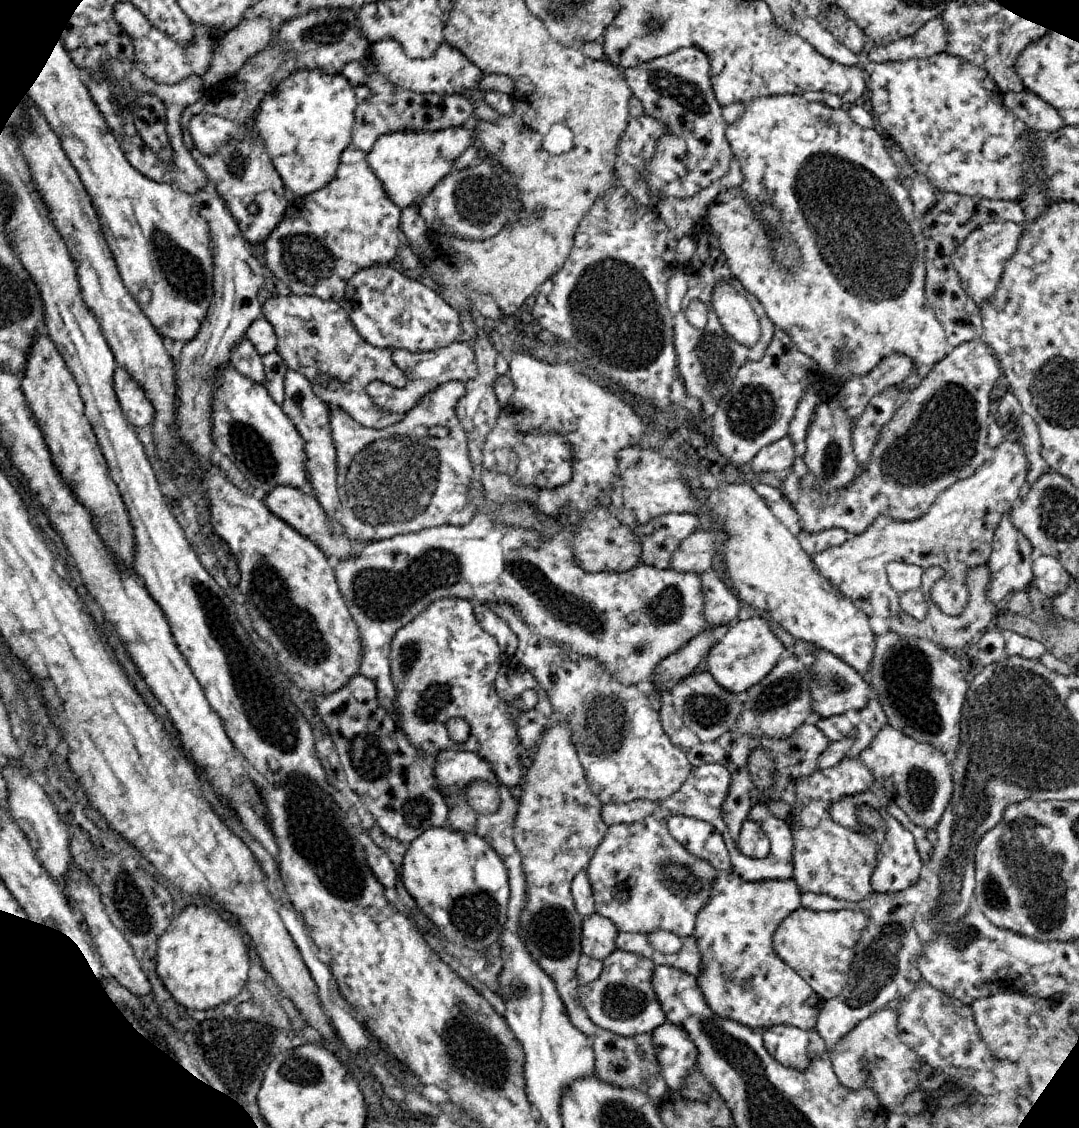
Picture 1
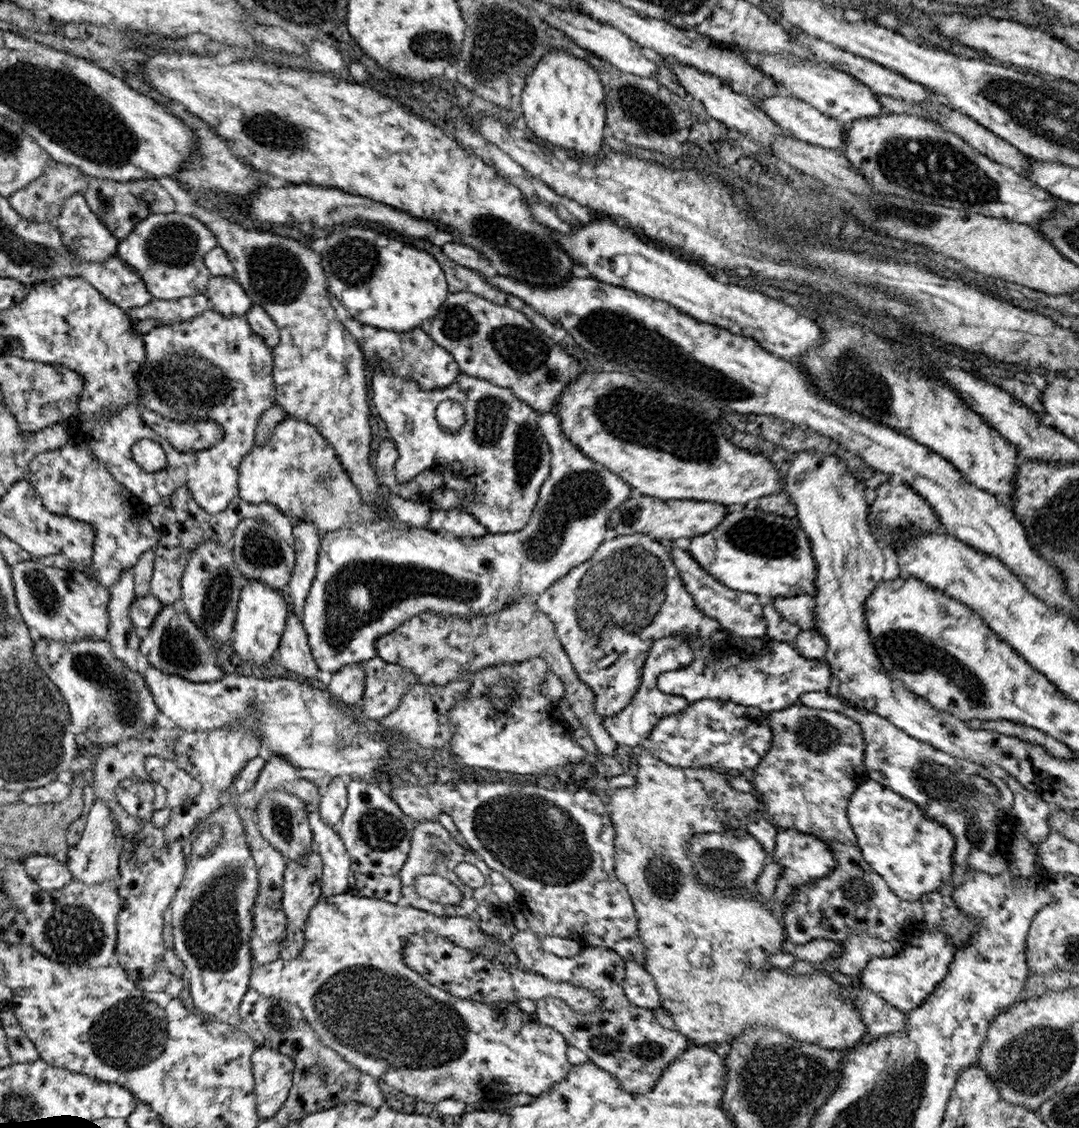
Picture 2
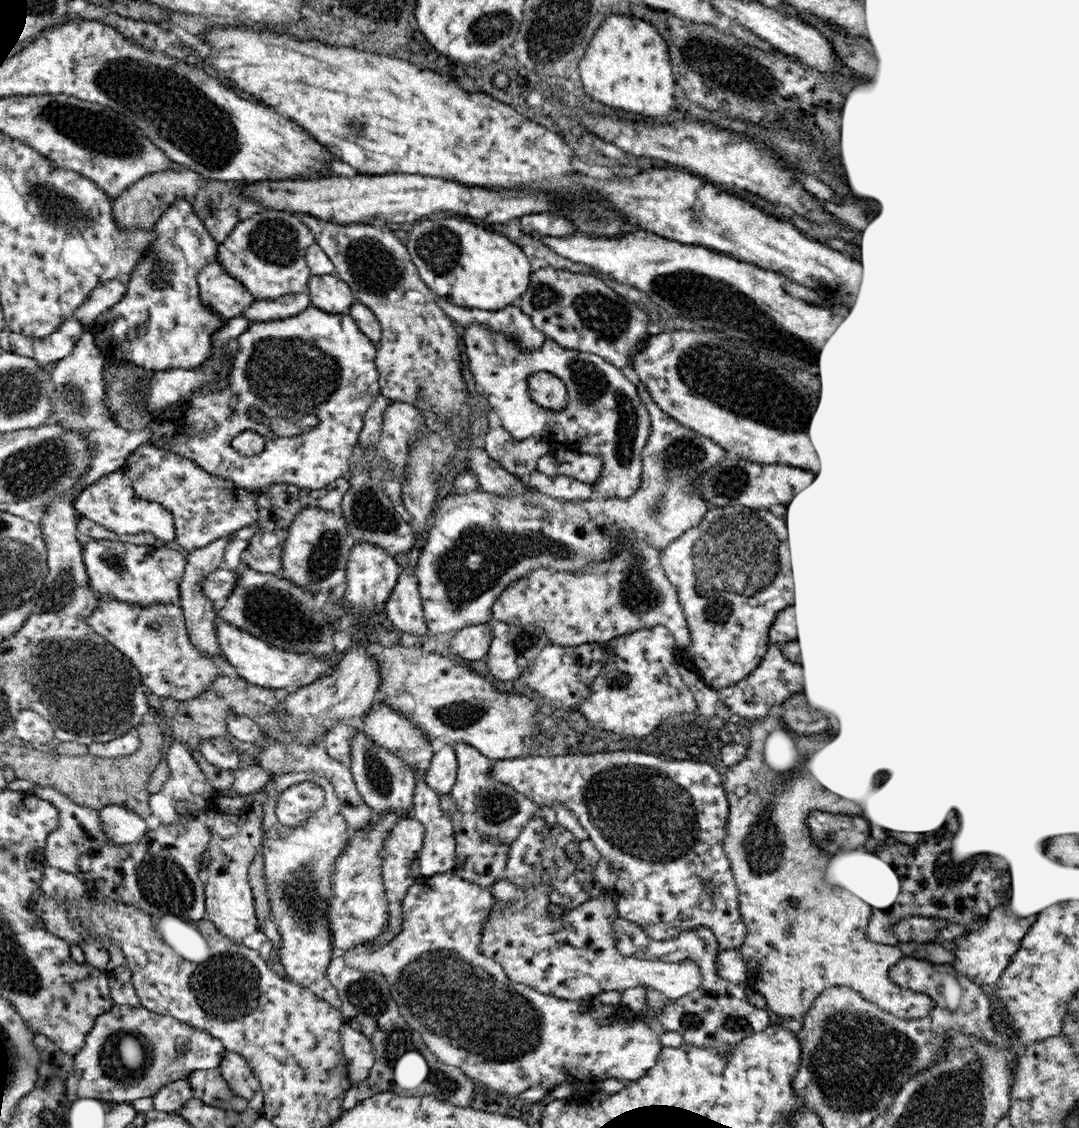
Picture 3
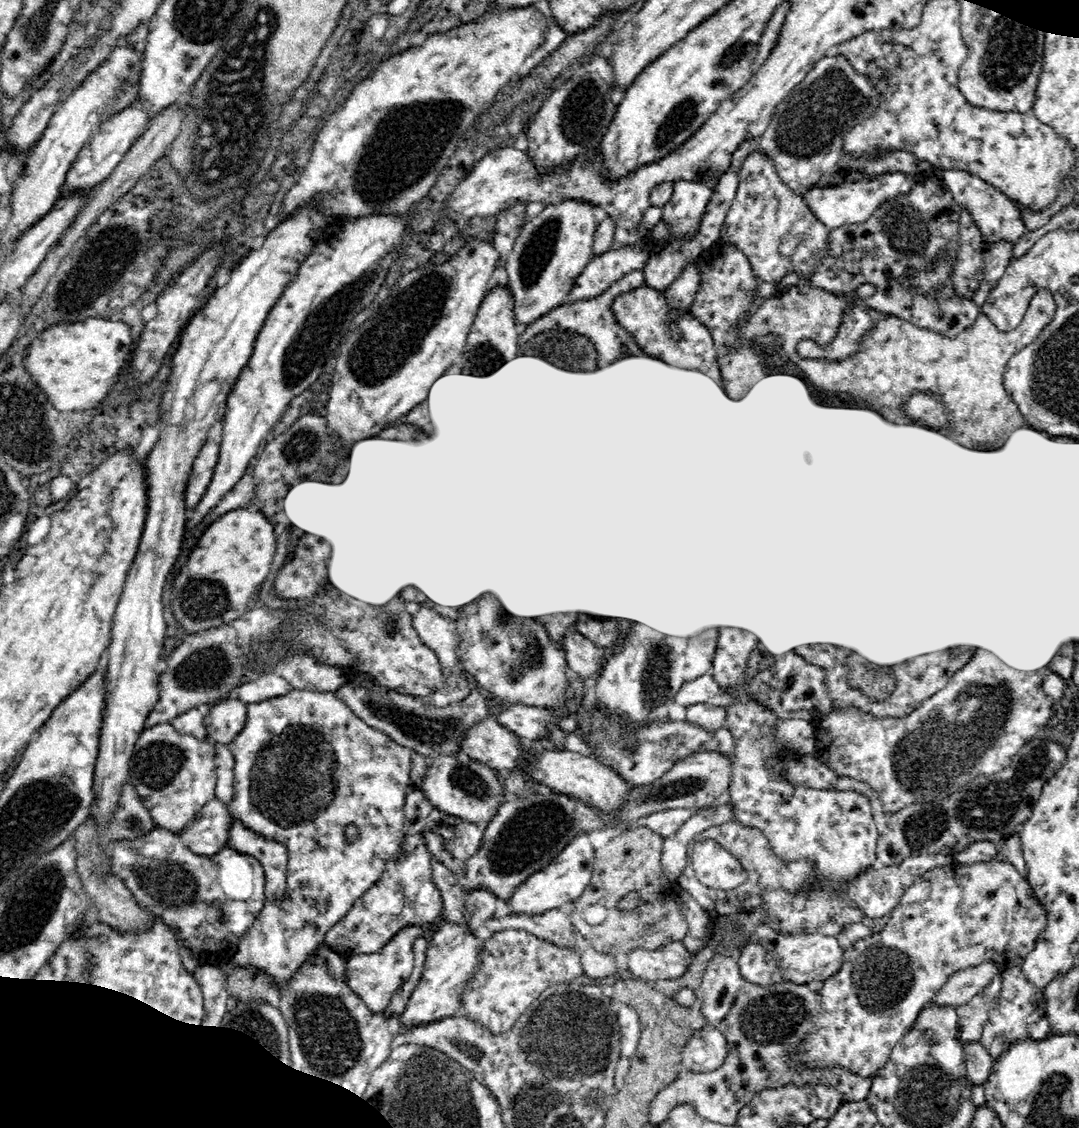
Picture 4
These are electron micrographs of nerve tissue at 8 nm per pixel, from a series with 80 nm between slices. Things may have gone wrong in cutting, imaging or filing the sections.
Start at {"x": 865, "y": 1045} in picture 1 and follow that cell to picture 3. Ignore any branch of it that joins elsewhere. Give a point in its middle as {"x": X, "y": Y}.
{"x": 64, "y": 342}

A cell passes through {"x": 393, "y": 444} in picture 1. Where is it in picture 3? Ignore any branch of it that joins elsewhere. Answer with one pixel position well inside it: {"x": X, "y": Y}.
{"x": 733, "y": 572}

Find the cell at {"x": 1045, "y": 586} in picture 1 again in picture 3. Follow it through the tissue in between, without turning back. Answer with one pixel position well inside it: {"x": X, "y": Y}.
{"x": 121, "y": 825}

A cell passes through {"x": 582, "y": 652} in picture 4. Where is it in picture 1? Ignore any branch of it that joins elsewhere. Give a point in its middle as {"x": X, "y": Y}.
{"x": 694, "y": 553}

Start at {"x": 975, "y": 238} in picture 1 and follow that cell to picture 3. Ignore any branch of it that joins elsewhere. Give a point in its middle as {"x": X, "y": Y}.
{"x": 359, "y": 1053}

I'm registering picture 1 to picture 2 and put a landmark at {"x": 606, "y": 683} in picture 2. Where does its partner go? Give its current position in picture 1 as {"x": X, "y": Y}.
{"x": 448, "y": 411}

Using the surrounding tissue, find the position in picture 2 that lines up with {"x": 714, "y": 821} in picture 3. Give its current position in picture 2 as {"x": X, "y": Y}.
{"x": 605, "y": 845}

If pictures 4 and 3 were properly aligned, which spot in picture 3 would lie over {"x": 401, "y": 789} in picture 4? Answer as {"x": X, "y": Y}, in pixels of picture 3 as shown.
{"x": 304, "y": 480}

